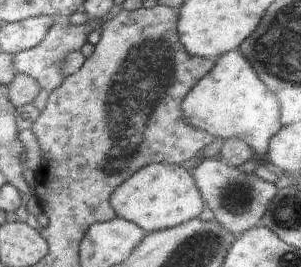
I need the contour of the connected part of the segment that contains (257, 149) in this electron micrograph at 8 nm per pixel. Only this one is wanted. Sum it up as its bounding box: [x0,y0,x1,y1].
[181,49,282,164]

